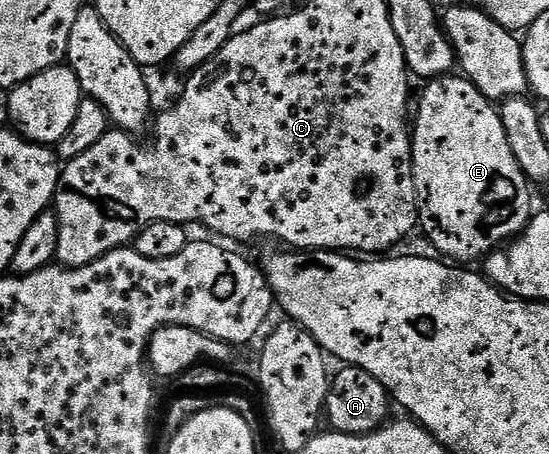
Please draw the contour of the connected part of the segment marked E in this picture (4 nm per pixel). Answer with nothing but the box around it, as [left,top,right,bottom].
[411,76,533,264]

